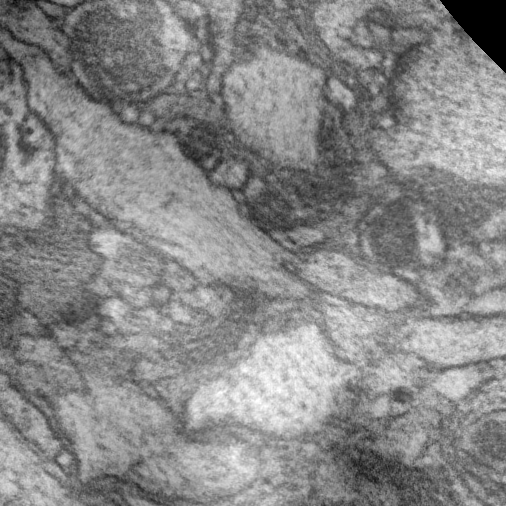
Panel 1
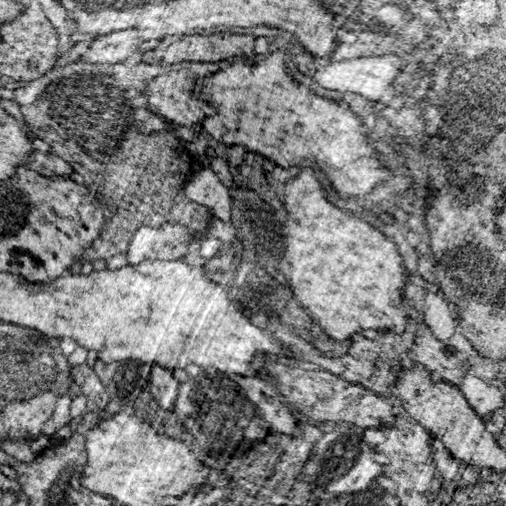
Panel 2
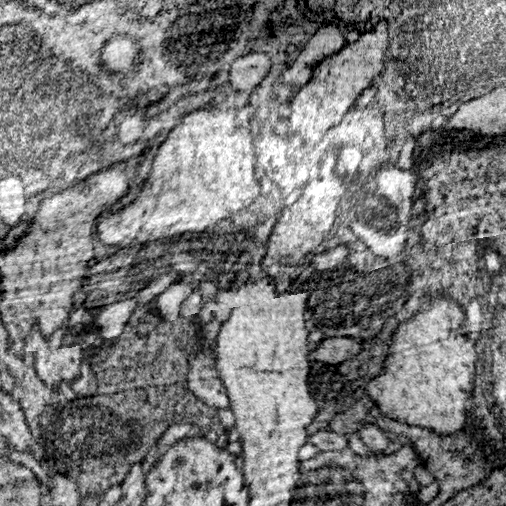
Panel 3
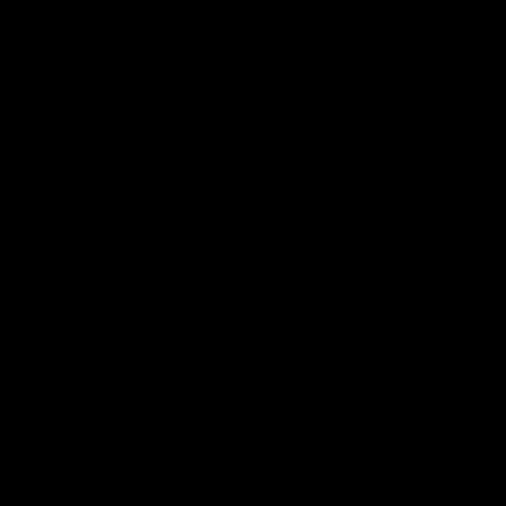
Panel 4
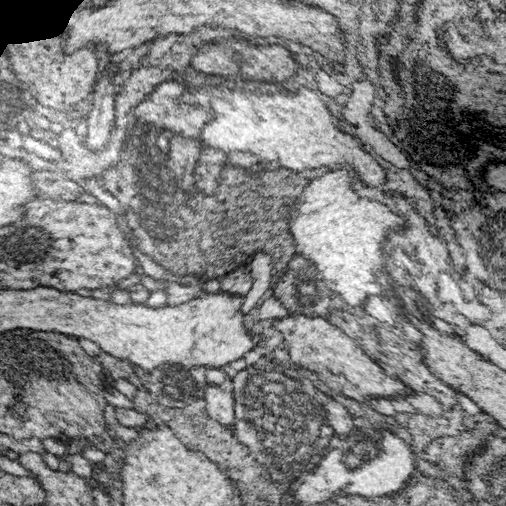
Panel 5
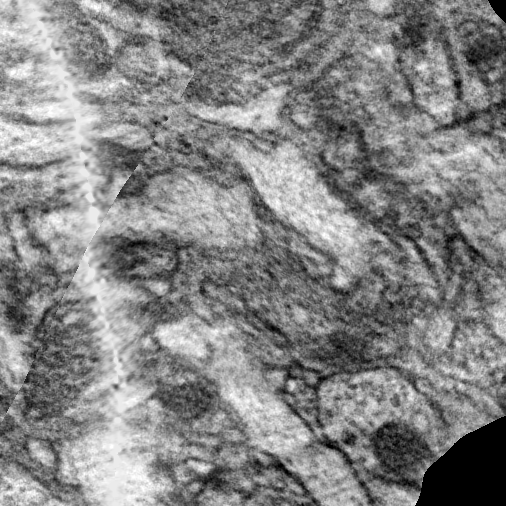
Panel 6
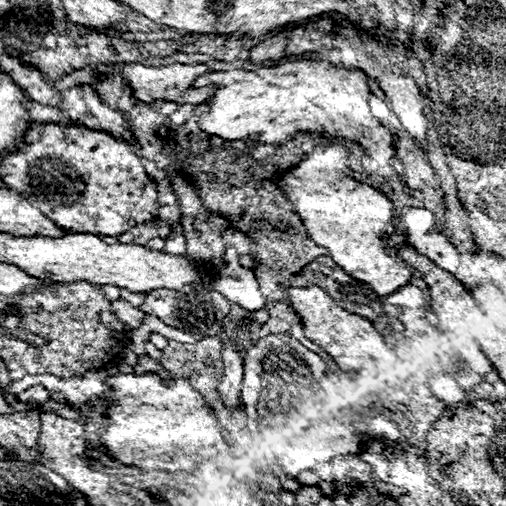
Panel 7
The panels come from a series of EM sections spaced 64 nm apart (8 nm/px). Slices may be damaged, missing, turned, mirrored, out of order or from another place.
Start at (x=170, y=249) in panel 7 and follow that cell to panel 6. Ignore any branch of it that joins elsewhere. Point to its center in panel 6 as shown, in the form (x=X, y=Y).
(x=275, y=376)

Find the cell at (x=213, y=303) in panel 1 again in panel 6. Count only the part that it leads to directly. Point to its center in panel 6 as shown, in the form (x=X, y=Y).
(x=218, y=296)

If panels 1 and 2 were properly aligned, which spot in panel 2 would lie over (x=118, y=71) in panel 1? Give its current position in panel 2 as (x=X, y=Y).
(x=27, y=359)

